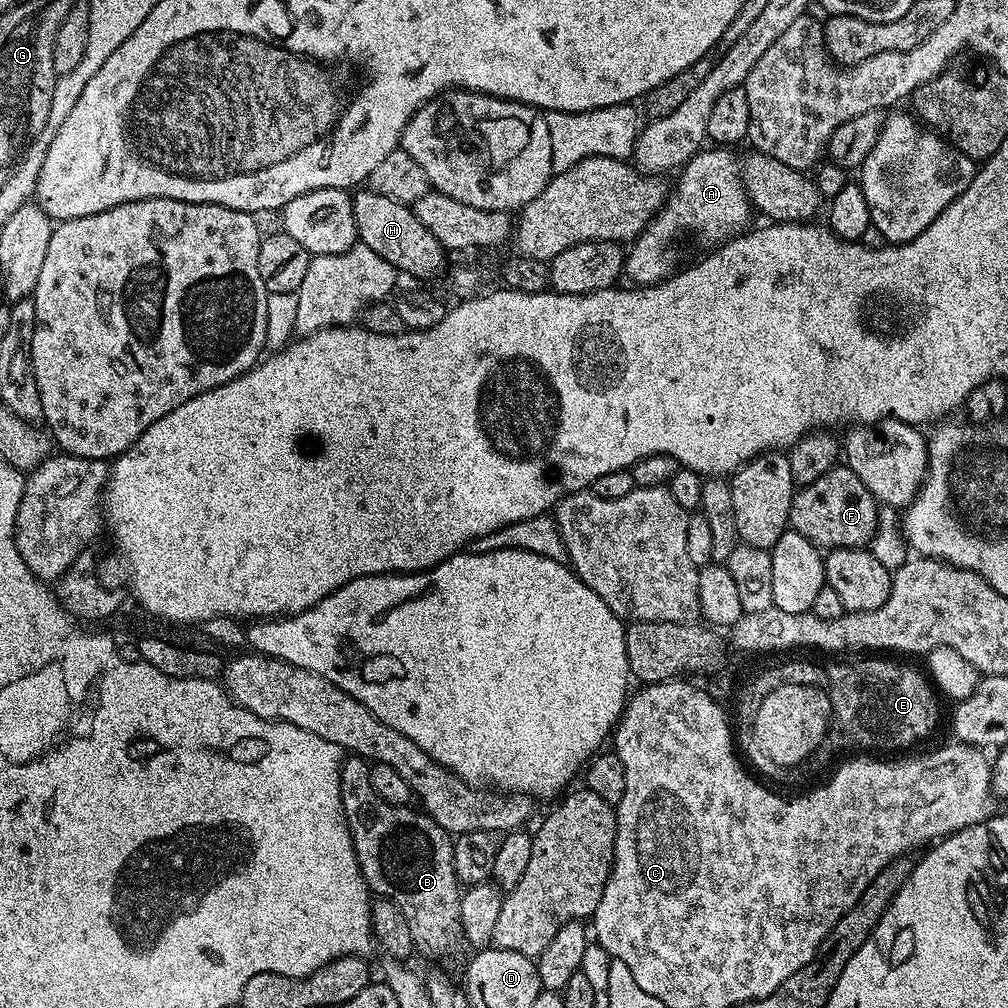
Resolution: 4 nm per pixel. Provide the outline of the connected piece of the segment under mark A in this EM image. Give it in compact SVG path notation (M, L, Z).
M708 146L679 169L677 176L680 177L676 185L671 185L668 199L627 249L623 275L629 276L633 285L661 284L673 275L678 268L676 243L683 236L727 242L749 227L748 219L754 216L754 209L740 177L740 160L732 152L735 151L724 146Z

